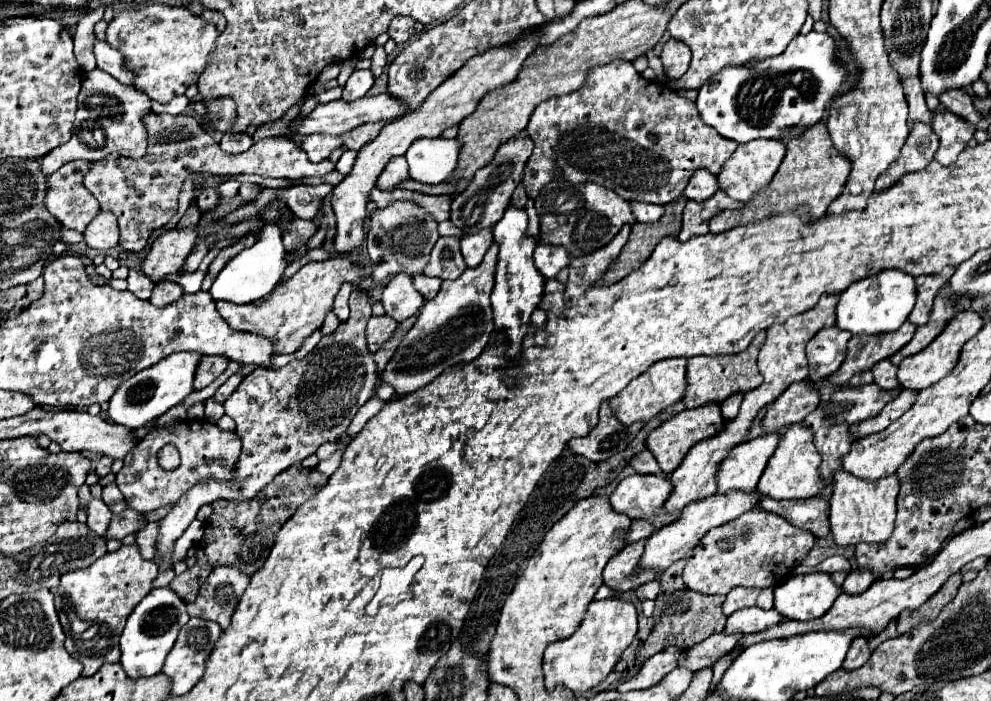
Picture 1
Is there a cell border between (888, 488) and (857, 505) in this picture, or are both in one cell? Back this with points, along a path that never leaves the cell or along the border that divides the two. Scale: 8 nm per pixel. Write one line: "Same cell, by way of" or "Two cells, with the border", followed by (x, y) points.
Same cell, by way of (883, 488)

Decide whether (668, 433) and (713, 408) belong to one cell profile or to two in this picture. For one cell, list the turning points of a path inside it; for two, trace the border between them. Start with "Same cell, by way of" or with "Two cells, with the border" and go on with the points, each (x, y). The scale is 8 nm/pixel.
Same cell, by way of (681, 418)

